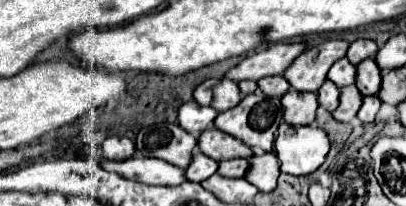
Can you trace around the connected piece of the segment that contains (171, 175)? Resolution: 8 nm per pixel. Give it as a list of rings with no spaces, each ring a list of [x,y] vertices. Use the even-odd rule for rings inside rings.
[[[137,155],[133,159],[127,159],[125,163],[109,163],[107,159],[103,159],[101,163],[103,167],[107,167],[107,171],[117,171],[119,175],[125,175],[125,179],[141,181],[147,185],[181,185],[187,181],[183,169],[153,157]]]

